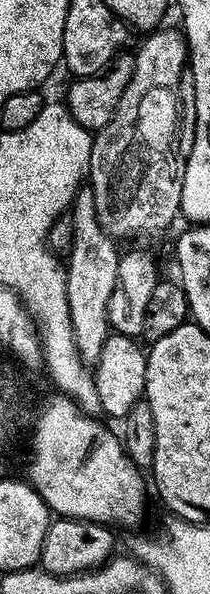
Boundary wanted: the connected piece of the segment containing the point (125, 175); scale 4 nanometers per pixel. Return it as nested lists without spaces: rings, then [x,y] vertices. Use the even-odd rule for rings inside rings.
[[[155,29],[147,33],[142,47],[134,54],[134,71],[116,112],[104,128],[93,135],[92,156],[88,171],[88,189],[94,193],[96,216],[104,232],[115,240],[130,238],[133,234],[150,234],[162,230],[179,217],[182,205],[182,173],[186,170],[186,159],[178,140],[178,85],[182,82],[182,70],[188,66],[188,47],[183,31]]]

